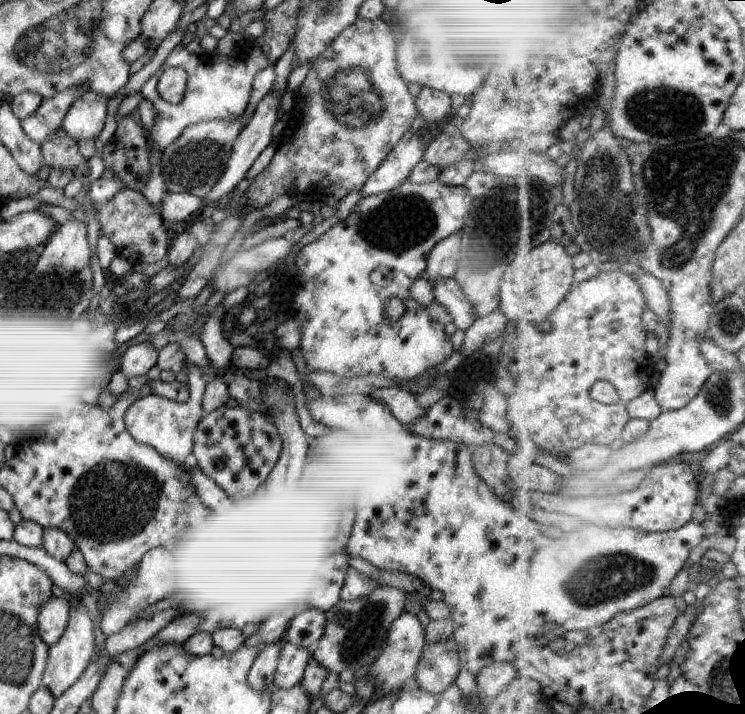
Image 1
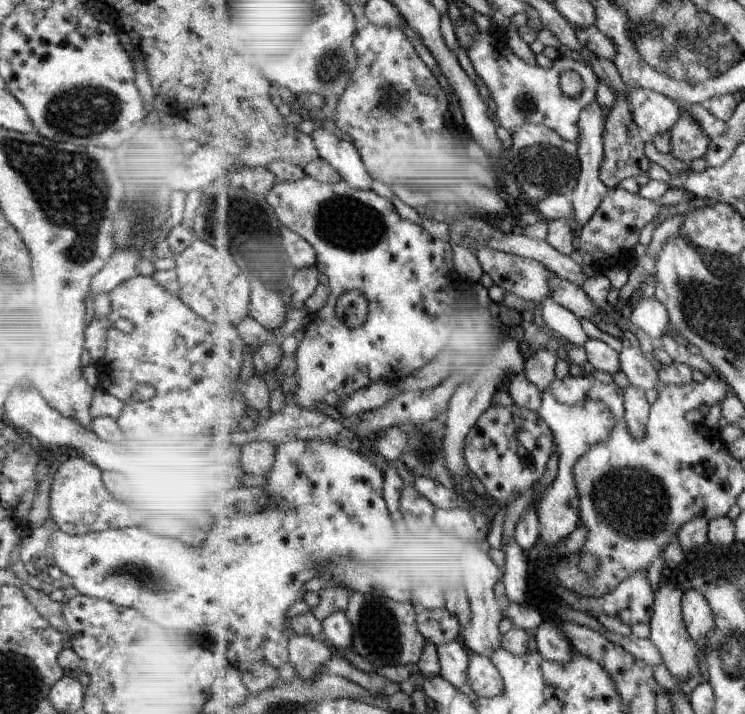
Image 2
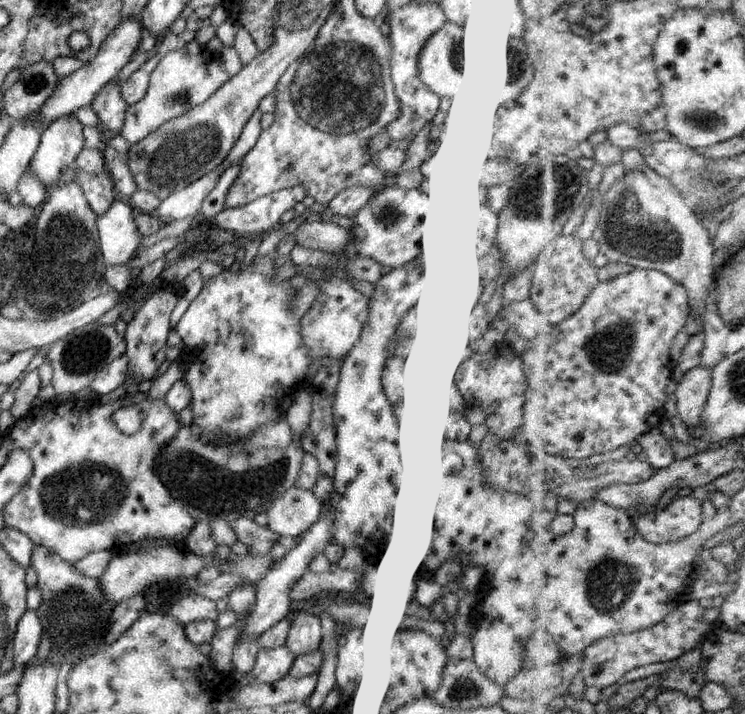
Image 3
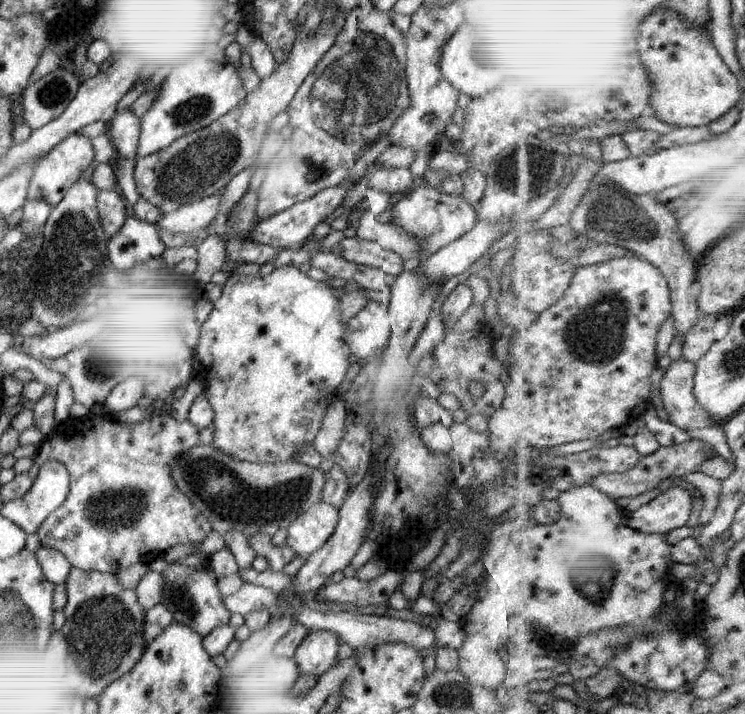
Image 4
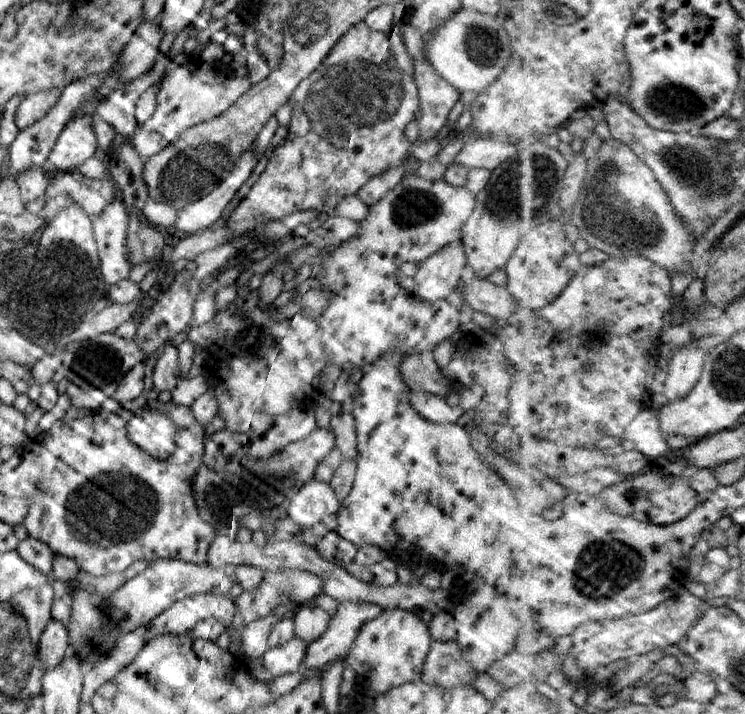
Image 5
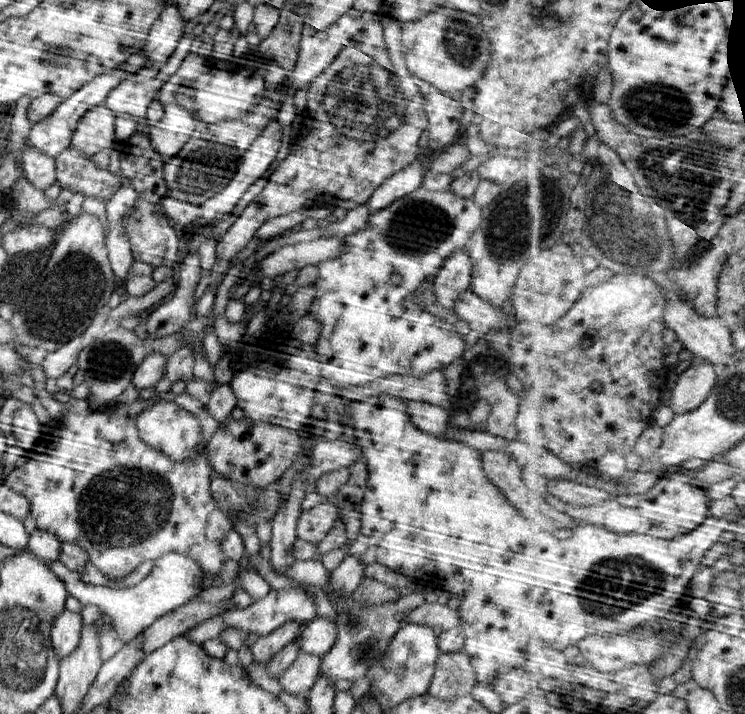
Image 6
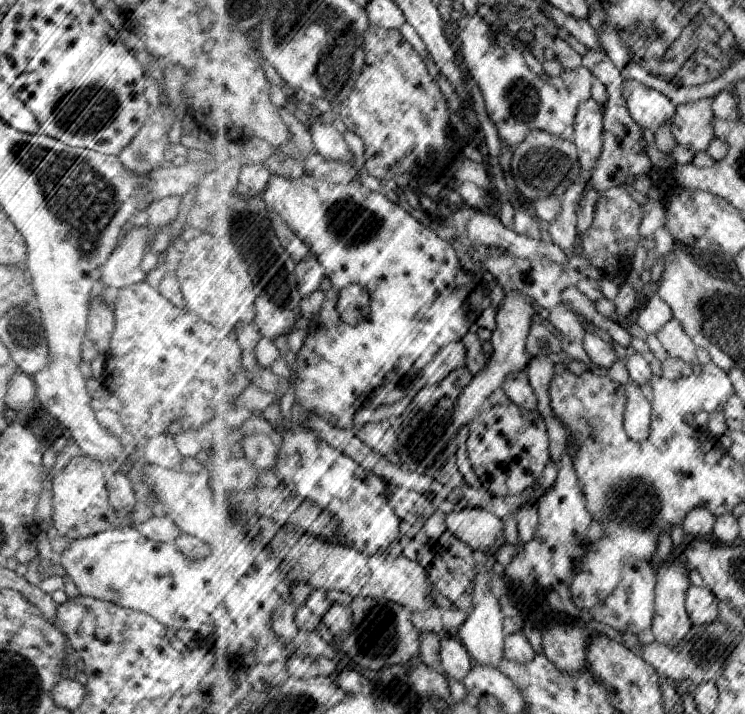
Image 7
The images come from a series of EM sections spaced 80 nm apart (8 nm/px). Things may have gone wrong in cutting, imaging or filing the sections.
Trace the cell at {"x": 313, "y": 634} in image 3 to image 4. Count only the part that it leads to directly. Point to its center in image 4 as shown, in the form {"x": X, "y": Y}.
{"x": 318, "y": 651}

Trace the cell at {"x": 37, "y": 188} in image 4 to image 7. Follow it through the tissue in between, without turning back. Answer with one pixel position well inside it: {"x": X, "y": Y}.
{"x": 650, "y": 109}

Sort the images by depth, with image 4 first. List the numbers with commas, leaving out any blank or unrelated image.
4, 3, 5, 6, 1, 2, 7

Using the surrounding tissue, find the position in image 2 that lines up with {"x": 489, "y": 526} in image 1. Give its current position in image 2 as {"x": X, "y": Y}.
{"x": 255, "y": 526}

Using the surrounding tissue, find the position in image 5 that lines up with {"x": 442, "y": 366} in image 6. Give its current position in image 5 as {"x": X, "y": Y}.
{"x": 434, "y": 349}

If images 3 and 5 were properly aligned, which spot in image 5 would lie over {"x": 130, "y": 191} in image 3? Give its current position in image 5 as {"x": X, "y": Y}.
{"x": 135, "y": 204}

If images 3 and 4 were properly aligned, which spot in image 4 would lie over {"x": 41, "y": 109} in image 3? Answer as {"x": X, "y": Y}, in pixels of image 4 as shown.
{"x": 56, "y": 122}

